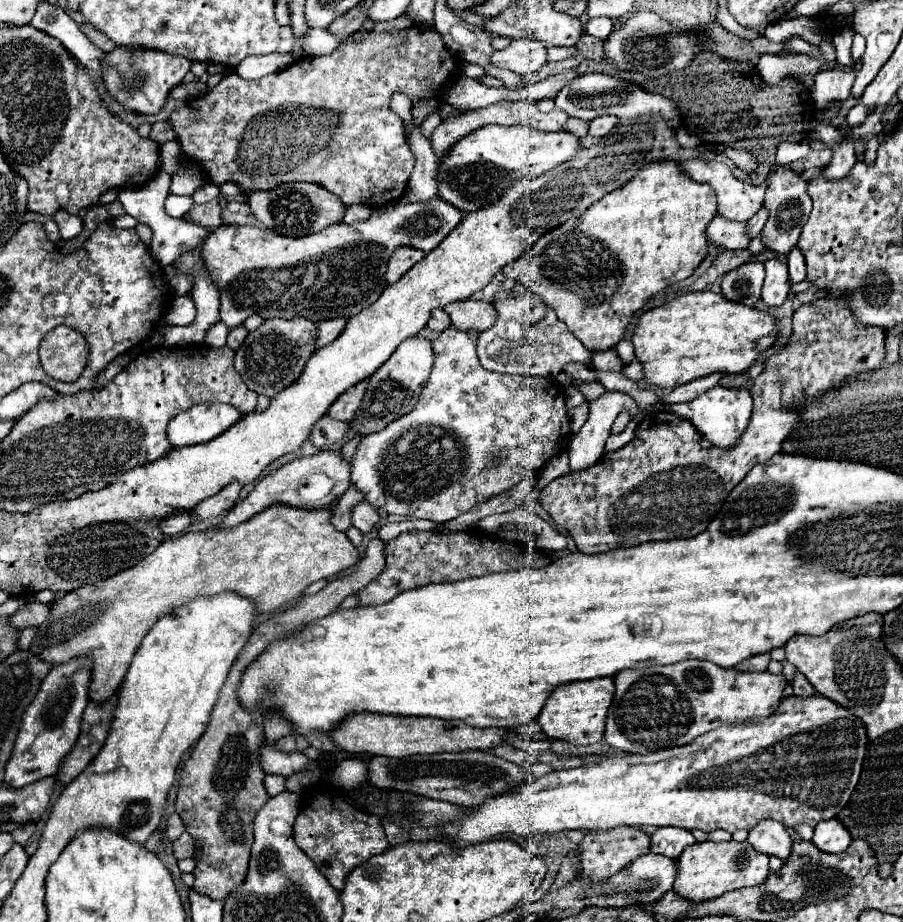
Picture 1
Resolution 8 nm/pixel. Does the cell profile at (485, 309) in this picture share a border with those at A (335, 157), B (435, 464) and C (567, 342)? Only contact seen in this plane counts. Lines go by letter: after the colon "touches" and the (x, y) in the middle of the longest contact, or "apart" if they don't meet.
A: apart
B: touches (464, 330)
C: touches (495, 320)

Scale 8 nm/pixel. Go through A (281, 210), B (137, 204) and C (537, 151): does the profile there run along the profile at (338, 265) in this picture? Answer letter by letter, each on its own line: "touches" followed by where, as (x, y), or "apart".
A: touches (299, 236)
B: touches (207, 237)
C: touches (452, 205)

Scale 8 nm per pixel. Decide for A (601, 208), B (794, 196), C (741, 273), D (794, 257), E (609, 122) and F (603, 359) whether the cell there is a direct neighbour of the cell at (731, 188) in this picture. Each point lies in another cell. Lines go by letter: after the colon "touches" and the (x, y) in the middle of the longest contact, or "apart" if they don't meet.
A: touches (703, 183)
B: touches (763, 194)
C: apart
D: apart
E: apart
F: apart

